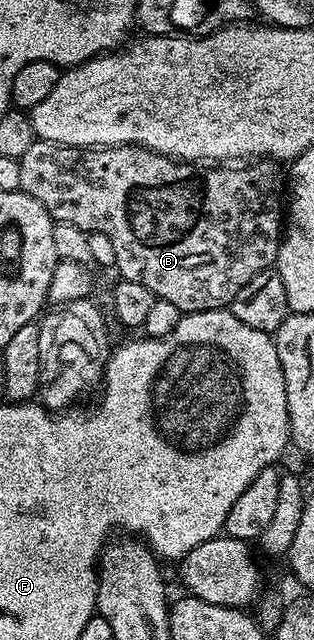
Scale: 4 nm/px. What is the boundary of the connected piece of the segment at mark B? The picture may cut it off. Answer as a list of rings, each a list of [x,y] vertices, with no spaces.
[[[35,139],[22,157],[17,160],[20,166],[20,189],[28,193],[55,222],[72,222],[72,226],[80,226],[87,234],[99,232],[112,238],[112,246],[116,249],[114,268],[117,275],[128,282],[140,282],[140,286],[148,286],[152,294],[164,302],[172,302],[183,314],[187,312],[207,312],[208,310],[229,309],[230,303],[266,268],[274,268],[278,258],[278,246],[284,231],[284,172],[277,163],[265,158],[255,159],[245,166],[199,166],[194,162],[174,160],[170,156],[161,156],[150,148],[142,148],[138,144],[121,144],[115,148],[69,148],[63,144],[53,144],[47,140]]]

